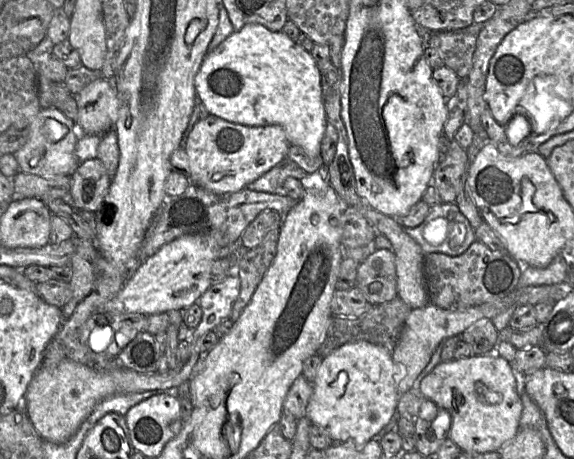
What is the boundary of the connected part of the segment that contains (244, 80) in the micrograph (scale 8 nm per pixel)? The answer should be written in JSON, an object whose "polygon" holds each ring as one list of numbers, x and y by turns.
{"polygon":[[257,23,235,30,215,49,208,51,194,79,197,97,210,114,231,122,265,126,280,125,290,144,302,147,311,157,321,155,321,144,328,124,321,85,321,71,312,54,282,31,272,31]]}

